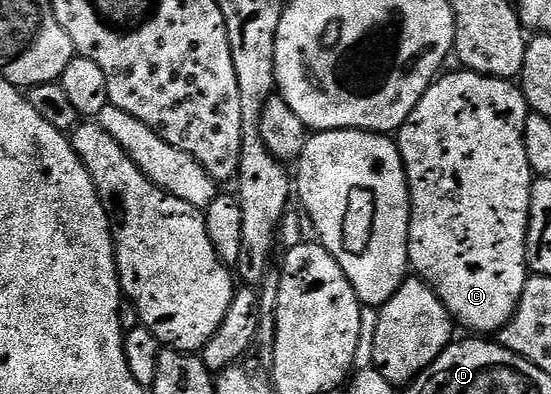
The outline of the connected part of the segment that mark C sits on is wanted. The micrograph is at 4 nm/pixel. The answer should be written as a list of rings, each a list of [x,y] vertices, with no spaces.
[[[469,70],[447,71],[439,75],[430,85],[428,91],[420,98],[420,102],[408,114],[402,127],[396,133],[398,153],[402,156],[402,165],[406,168],[406,181],[410,187],[410,241],[408,254],[410,268],[421,279],[425,280],[438,293],[442,304],[449,310],[451,317],[459,325],[471,328],[474,334],[497,333],[506,324],[518,308],[520,298],[524,294],[524,286],[528,279],[528,265],[526,262],[526,231],[530,225],[530,195],[535,182],[534,171],[528,162],[528,150],[524,146],[524,130],[528,109],[521,87],[517,83],[502,80],[499,76],[482,76],[478,72]]]

